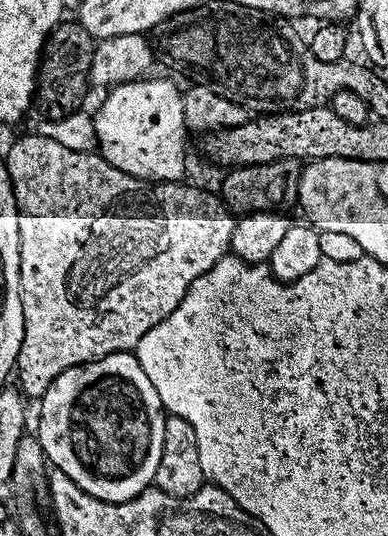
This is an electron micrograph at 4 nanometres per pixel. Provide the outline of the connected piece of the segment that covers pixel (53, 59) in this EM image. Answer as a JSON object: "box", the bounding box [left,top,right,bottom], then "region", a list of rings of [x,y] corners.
{"box":[37,19,96,121],"region":[[[77,19],[60,21],[57,28],[47,36],[37,78],[37,109],[44,113],[44,118],[53,121],[65,119],[84,108],[83,100],[89,90],[96,44],[95,37],[89,35],[89,31],[85,31]]]}

